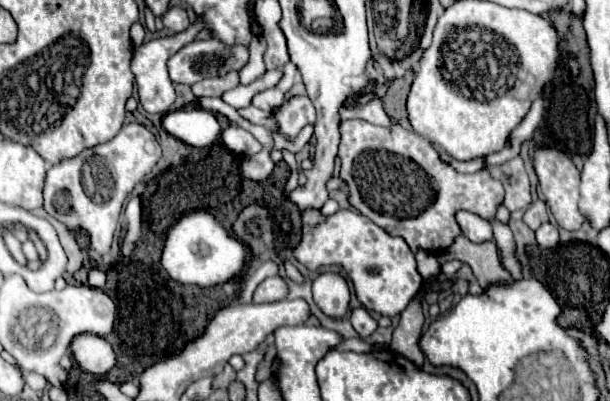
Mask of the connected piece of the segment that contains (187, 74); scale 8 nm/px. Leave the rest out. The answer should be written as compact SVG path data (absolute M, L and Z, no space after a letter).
M209 37L209 39L197 39L187 47L183 47L181 51L177 51L167 61L167 67L171 81L193 85L207 77L225 77L229 71L241 71L247 65L247 61L249 61L249 49L245 45L227 45L217 37Z

